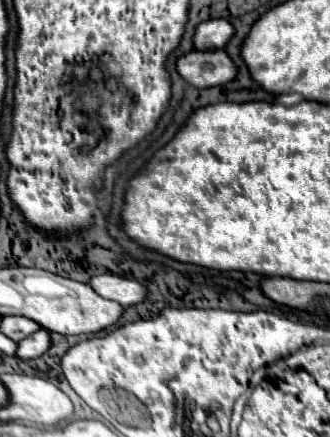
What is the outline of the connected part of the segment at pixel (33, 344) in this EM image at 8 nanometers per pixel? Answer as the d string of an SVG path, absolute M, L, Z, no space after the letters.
M38 329L36 333L32 333L30 337L26 337L26 339L22 339L22 341L18 343L16 357L20 357L22 361L28 361L28 359L40 357L40 355L46 353L48 349L50 349L50 337L48 337L48 331Z

